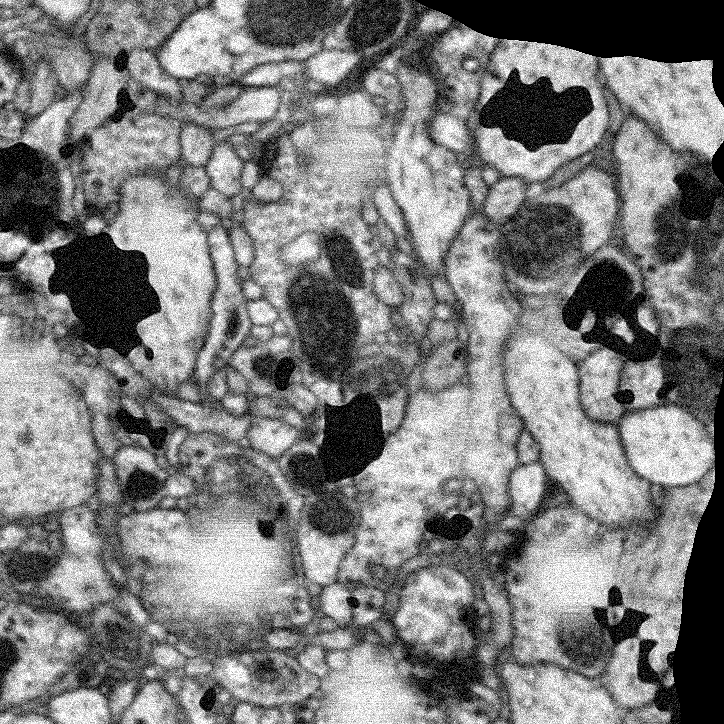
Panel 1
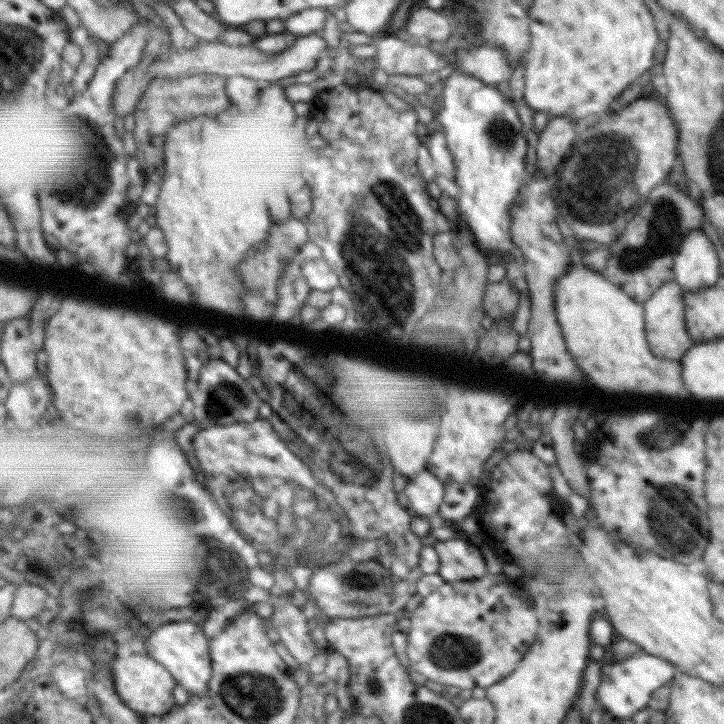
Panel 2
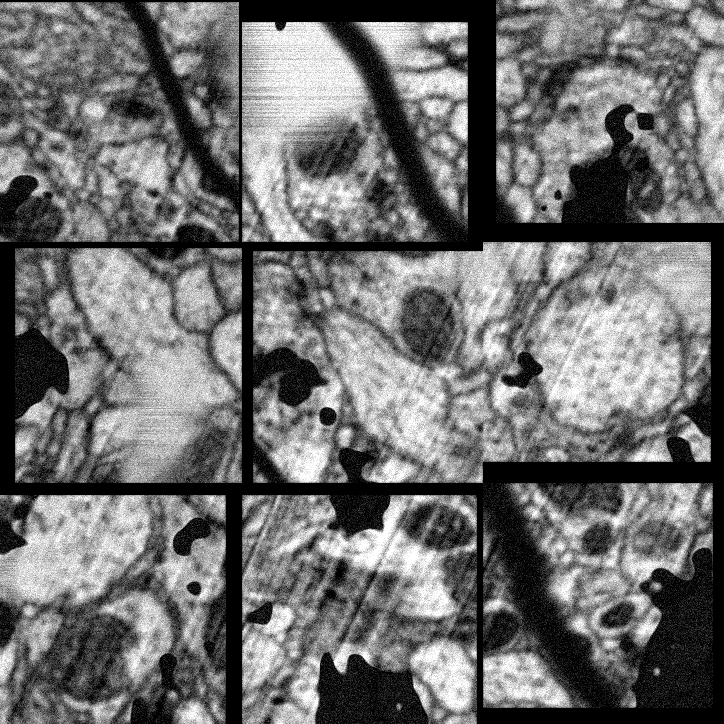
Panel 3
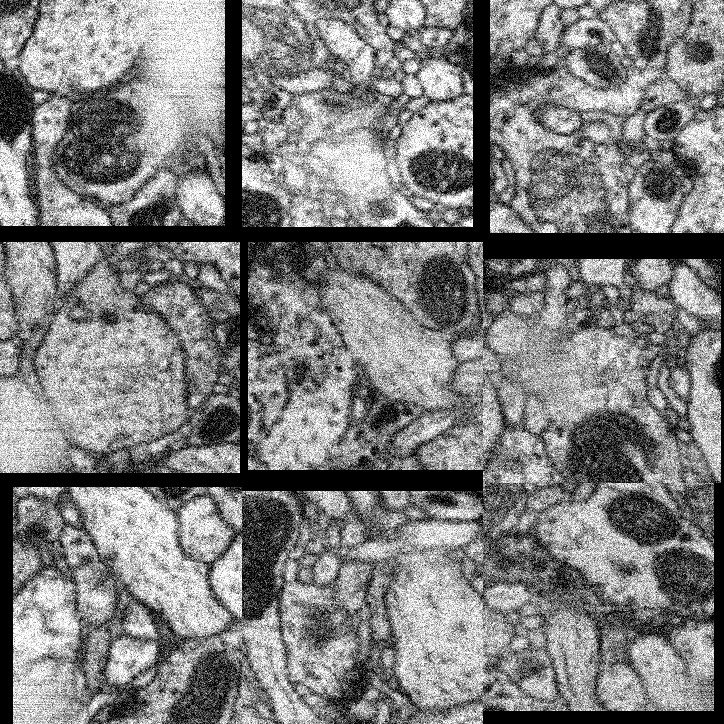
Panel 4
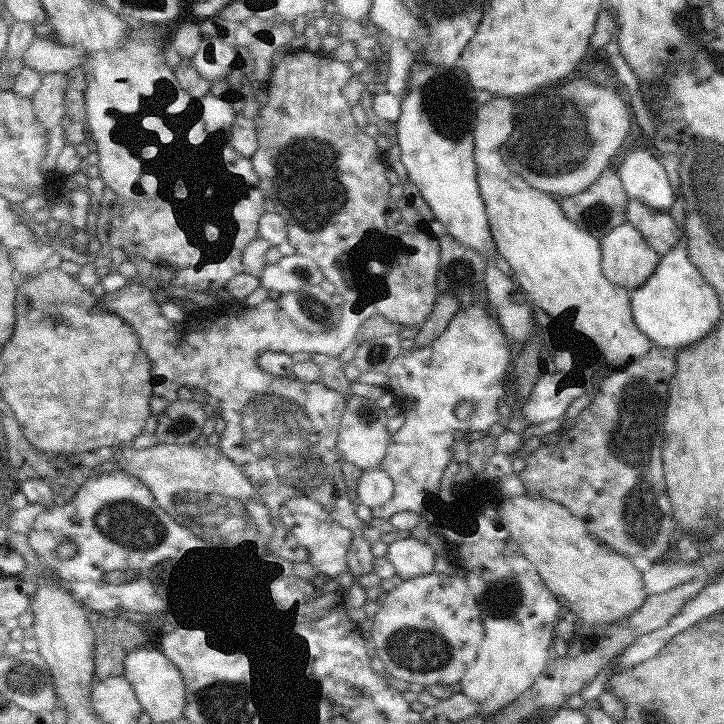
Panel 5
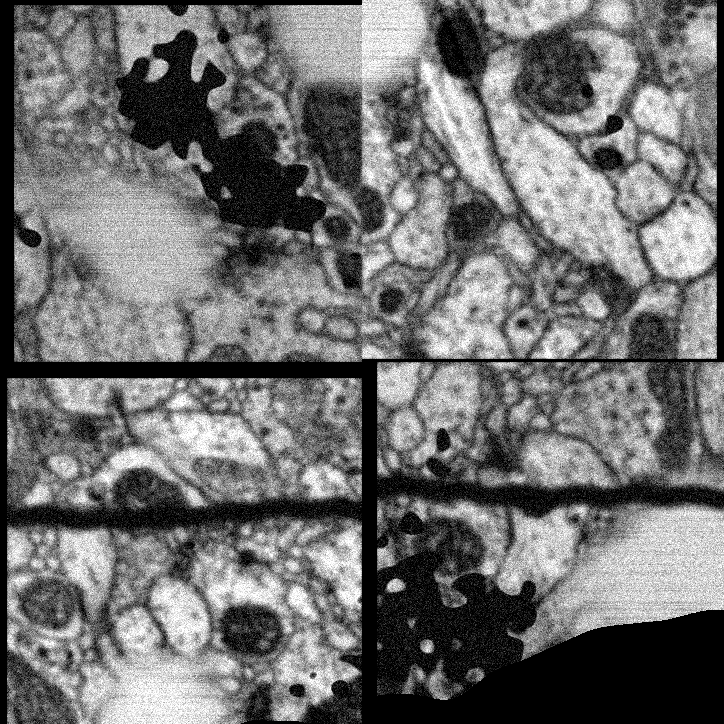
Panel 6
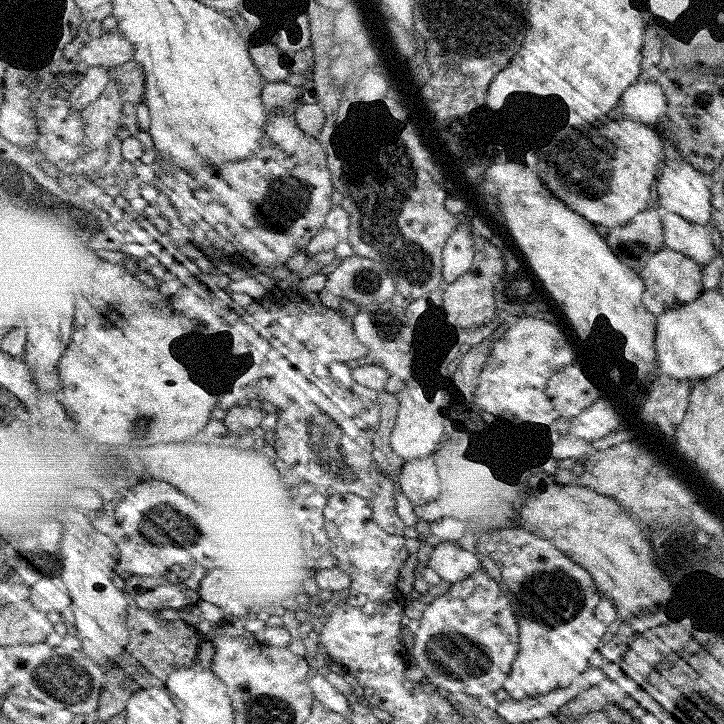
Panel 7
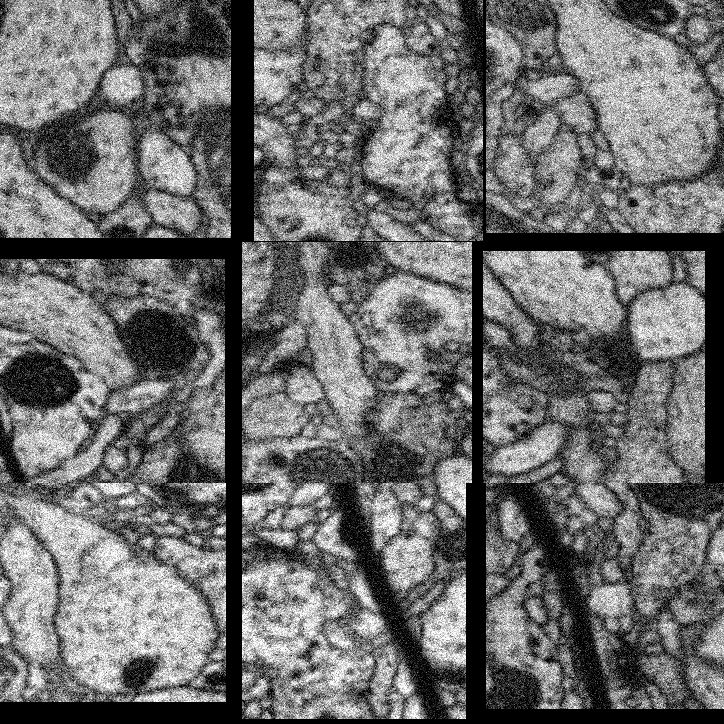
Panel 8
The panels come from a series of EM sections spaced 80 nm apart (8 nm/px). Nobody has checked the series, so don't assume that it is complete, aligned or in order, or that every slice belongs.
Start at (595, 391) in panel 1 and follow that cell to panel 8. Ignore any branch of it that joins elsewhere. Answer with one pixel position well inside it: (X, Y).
(641, 266)

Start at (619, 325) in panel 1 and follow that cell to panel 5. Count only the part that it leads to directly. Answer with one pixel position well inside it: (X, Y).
(645, 178)

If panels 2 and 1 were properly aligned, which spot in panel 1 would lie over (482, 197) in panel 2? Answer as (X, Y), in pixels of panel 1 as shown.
(426, 245)

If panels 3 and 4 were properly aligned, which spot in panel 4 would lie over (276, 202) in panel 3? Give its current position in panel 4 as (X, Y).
(277, 679)

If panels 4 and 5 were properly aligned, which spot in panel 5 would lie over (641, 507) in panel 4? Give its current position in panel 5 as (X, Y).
(130, 514)

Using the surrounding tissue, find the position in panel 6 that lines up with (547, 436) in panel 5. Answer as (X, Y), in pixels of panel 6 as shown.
(579, 372)

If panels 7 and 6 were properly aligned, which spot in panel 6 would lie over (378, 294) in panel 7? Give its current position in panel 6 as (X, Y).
(350, 243)

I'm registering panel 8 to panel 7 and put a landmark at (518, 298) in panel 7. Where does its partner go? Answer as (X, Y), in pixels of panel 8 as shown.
(454, 555)

